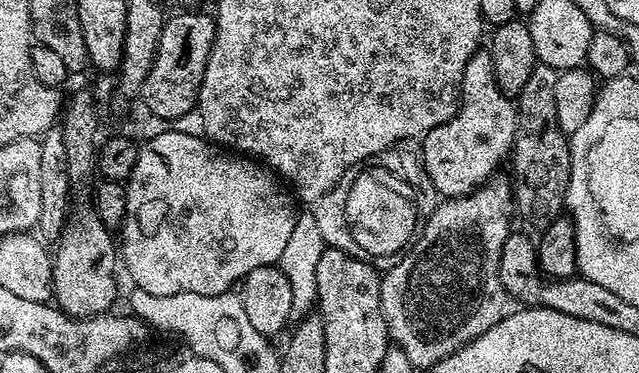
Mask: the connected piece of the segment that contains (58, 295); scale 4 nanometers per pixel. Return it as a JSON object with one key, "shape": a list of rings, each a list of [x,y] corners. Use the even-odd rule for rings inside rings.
{"shape":[[[76,205],[70,211],[67,227],[63,229],[51,259],[51,288],[54,305],[70,318],[92,318],[98,314],[106,314],[115,302],[115,262],[117,266],[117,242],[112,231],[97,216],[94,205]]]}

